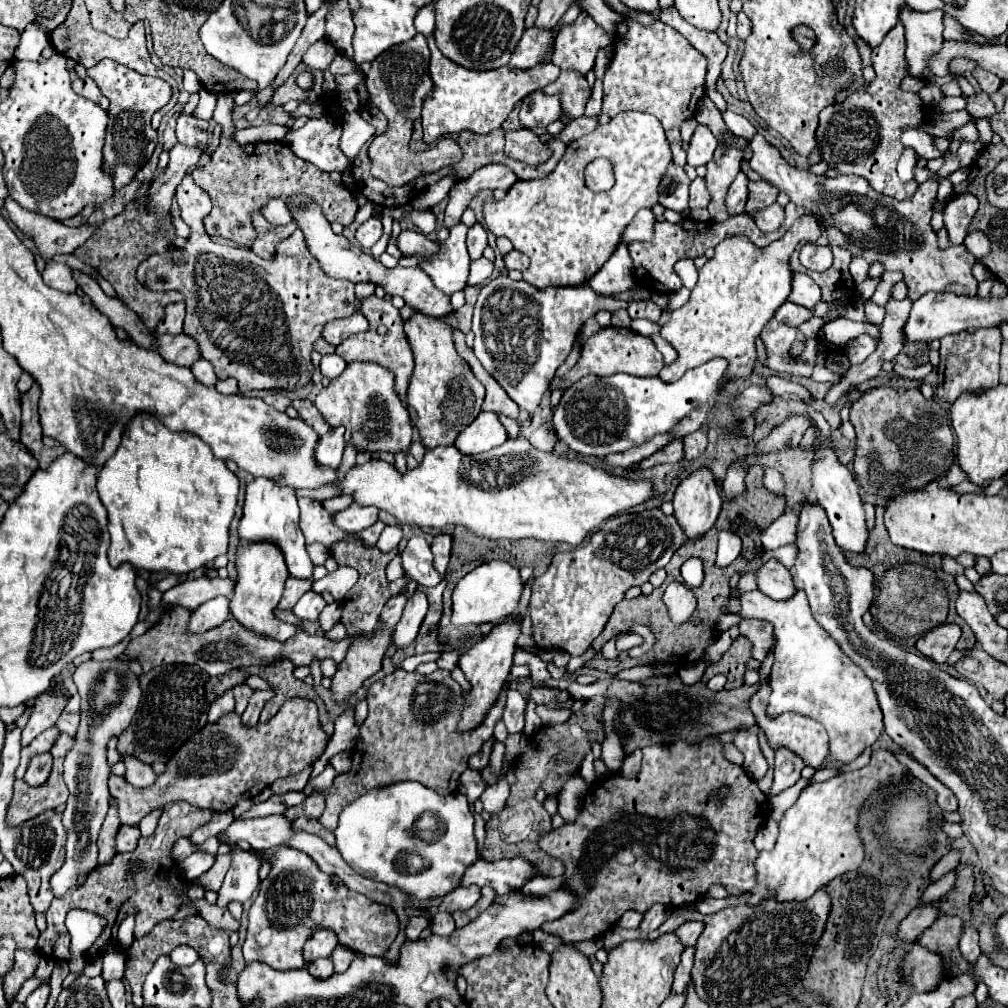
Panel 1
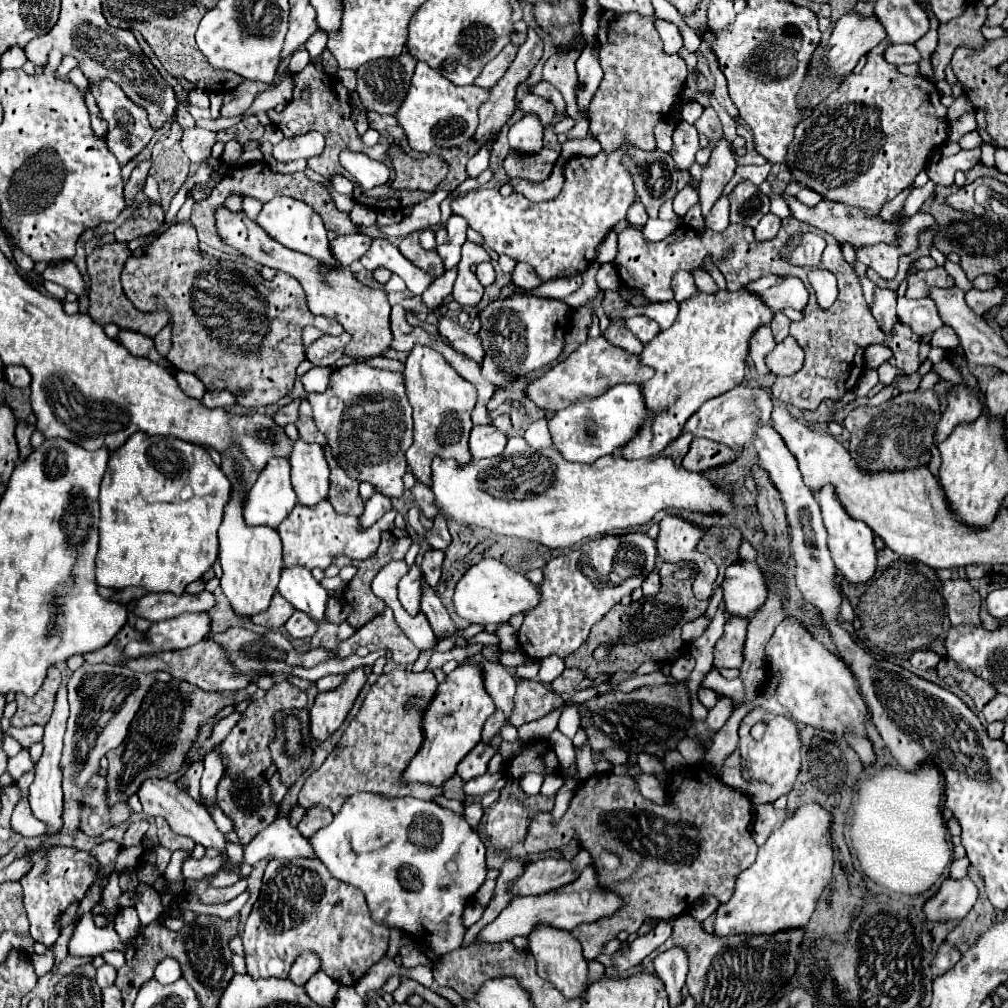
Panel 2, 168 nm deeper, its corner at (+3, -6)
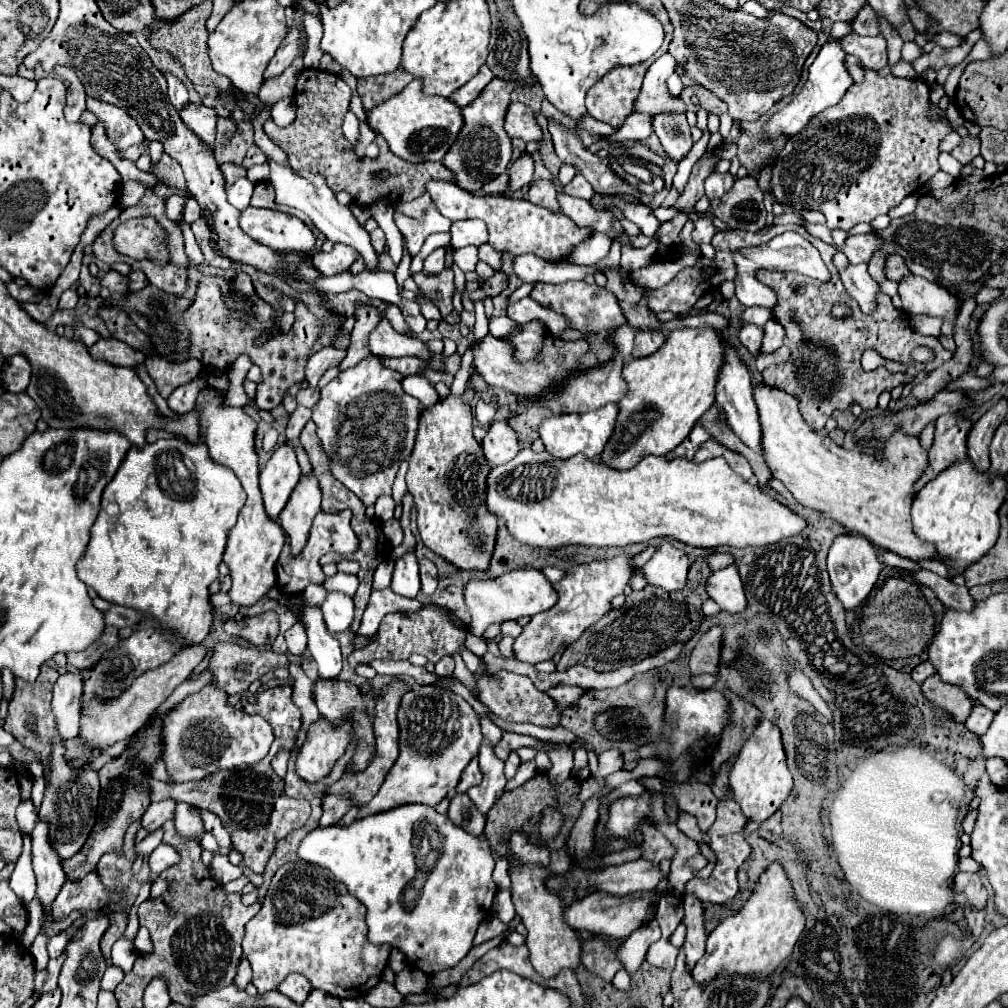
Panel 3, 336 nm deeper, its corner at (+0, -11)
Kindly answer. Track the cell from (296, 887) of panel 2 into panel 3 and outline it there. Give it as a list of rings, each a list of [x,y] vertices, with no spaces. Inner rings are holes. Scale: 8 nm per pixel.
[[[294,861],[282,865],[268,887],[262,909],[246,925],[242,941],[258,993],[278,989],[290,973],[302,973],[334,997],[364,997],[380,981],[392,947],[372,945],[366,937],[366,907],[352,897],[328,869]]]

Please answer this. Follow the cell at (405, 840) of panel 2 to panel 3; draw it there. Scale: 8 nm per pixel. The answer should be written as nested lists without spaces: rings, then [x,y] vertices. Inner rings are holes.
[[[408,803],[370,817],[354,819],[350,825],[336,823],[324,829],[318,827],[302,839],[298,857],[332,871],[334,877],[348,887],[350,895],[368,907],[366,925],[370,943],[398,947],[408,961],[424,973],[438,973],[458,965],[458,961],[470,951],[480,921],[490,915],[492,899],[498,891],[492,881],[494,857],[486,841],[468,835],[468,831],[456,827],[448,815],[440,815],[434,807],[420,803]]]

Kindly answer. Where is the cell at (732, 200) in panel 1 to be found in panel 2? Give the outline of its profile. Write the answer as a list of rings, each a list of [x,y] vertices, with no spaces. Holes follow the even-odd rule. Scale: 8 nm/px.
[[[721,196],[711,212],[705,216],[705,228],[713,232],[723,232],[729,226],[729,198]]]

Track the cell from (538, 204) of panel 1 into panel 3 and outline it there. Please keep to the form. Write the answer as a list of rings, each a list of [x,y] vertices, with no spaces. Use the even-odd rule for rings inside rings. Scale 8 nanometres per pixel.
[[[430,181],[426,189],[436,209],[450,221],[458,221],[466,217],[482,219],[488,227],[488,243],[496,251],[504,251],[512,255],[532,253],[546,261],[562,261],[570,255],[574,247],[578,247],[582,241],[586,241],[592,235],[590,227],[578,227],[562,211],[548,211],[546,207],[536,207],[526,199],[510,199],[504,195],[496,195],[496,197],[474,195],[446,181]]]

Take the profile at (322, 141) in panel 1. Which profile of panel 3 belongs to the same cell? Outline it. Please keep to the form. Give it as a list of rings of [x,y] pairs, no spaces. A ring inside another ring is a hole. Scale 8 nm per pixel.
[[[262,163],[262,165],[254,165],[248,169],[248,175],[252,183],[258,183],[258,181],[264,181],[268,179],[268,163]]]

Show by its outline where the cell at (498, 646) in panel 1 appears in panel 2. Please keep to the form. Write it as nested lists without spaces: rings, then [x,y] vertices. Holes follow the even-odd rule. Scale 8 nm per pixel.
[[[463,664],[447,674],[445,680],[437,686],[429,710],[425,710],[421,722],[423,744],[403,770],[401,780],[407,784],[423,782],[429,786],[443,786],[455,774],[455,768],[463,760],[463,756],[481,742],[483,724],[493,714],[493,710],[495,704],[481,686],[481,670],[477,670],[477,666]]]

